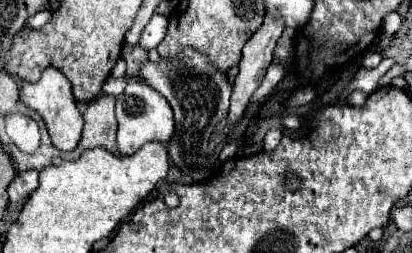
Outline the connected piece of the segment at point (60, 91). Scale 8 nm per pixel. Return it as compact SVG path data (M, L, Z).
M52 68L44 70L38 82L26 82L24 80L22 86L20 86L20 100L28 108L36 110L42 116L42 120L44 120L44 124L48 128L48 134L52 138L52 144L58 150L68 152L68 150L76 148L76 144L80 142L84 120L82 120L82 114L80 114L80 110L76 106L76 98L72 94L72 86L64 78L64 74L60 74L60 70L56 70L56 68L54 70Z

